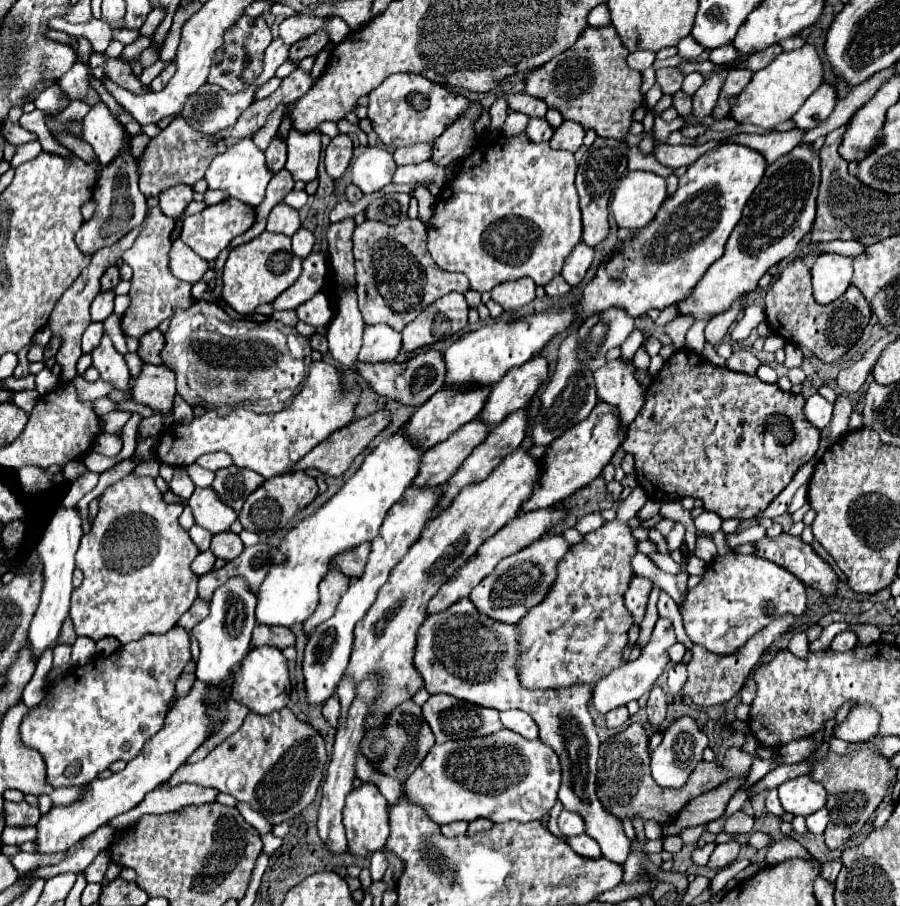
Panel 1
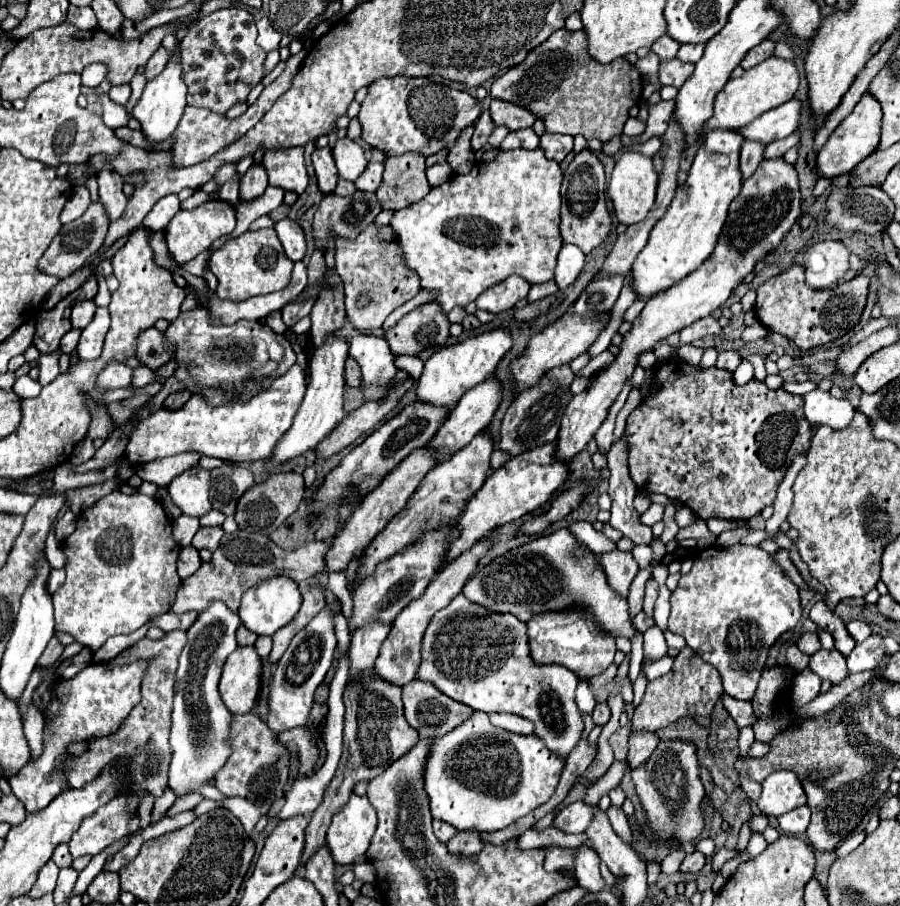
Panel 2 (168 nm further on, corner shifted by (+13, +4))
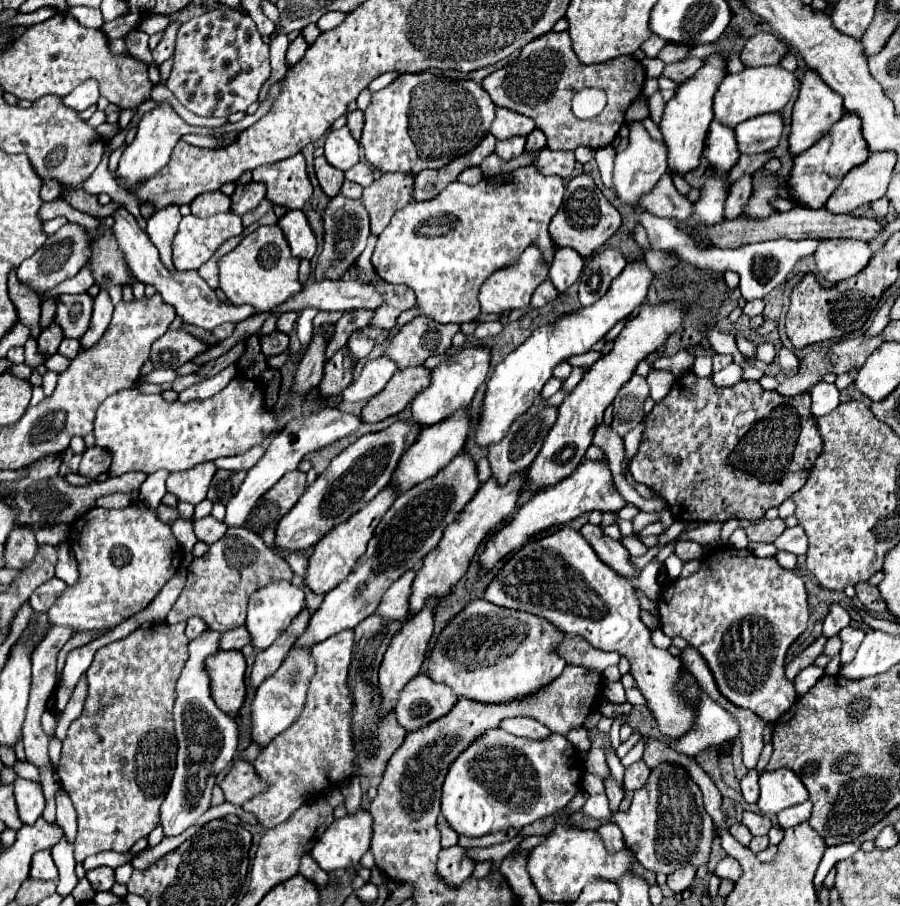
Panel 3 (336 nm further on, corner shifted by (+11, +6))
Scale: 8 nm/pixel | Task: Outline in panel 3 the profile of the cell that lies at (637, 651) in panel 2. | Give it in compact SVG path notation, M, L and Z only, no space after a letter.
M642 737L630 751L628 751L628 755L622 759L622 765L624 767L628 767L628 765L632 765L634 761L638 761L638 759L642 759L642 753L644 753L644 747L646 747L646 737Z

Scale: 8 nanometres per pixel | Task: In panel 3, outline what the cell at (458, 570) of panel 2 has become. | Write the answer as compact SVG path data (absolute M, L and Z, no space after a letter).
M428 599L426 607L418 613L418 615L412 615L408 617L400 631L392 637L386 653L384 653L384 659L382 659L382 665L380 665L380 695L384 697L384 707L382 711L390 711L394 705L396 705L396 699L398 699L398 693L402 691L402 687L416 675L420 673L420 667L424 663L424 657L426 657L426 649L428 649L428 643L430 643L430 637L434 633L434 613L436 613L436 607L438 607L438 601L436 599Z

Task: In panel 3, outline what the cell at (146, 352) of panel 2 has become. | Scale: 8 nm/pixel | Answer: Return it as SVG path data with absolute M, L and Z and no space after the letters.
M166 331L166 335L152 343L150 361L154 369L178 369L204 349L208 349L208 345L194 335L184 331Z

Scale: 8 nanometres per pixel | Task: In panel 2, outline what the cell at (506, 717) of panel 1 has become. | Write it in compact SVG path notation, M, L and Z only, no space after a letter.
M490 713L490 723L504 731L512 731L520 735L530 735L534 731L532 721L526 721L524 717L514 717L510 713Z

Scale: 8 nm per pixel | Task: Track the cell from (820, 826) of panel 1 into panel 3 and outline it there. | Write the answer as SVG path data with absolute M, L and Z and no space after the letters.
M806 801L806 803L800 803L796 807L788 807L786 811L782 811L778 815L778 823L782 829L790 829L790 827L796 827L798 823L808 821L810 815L812 815L812 801Z

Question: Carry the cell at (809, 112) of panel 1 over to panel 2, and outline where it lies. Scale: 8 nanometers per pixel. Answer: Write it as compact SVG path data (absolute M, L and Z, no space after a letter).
M790 99L784 105L770 109L762 113L762 117L750 121L750 125L742 127L740 133L744 139L768 145L794 133L798 127L798 117L800 117L800 101Z

